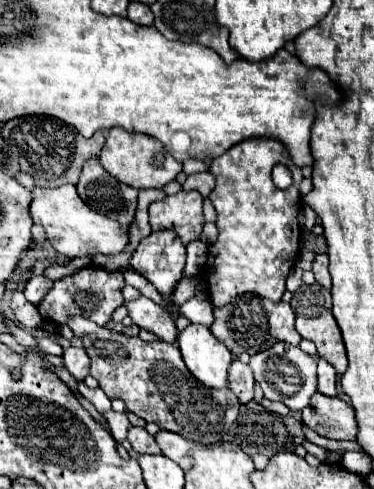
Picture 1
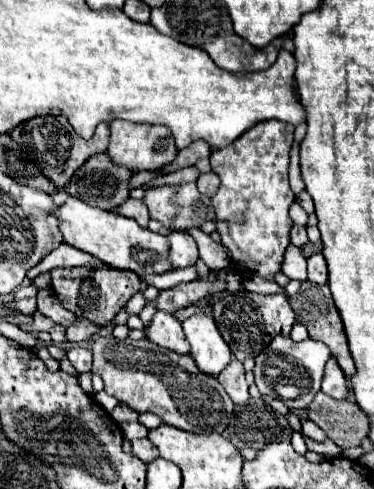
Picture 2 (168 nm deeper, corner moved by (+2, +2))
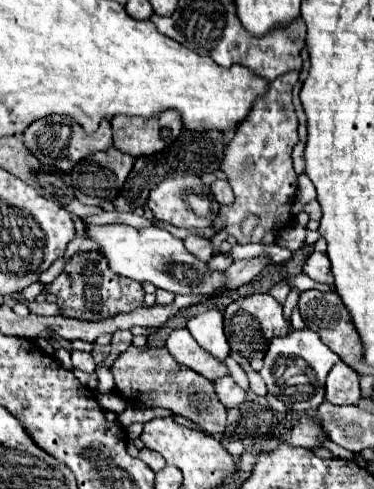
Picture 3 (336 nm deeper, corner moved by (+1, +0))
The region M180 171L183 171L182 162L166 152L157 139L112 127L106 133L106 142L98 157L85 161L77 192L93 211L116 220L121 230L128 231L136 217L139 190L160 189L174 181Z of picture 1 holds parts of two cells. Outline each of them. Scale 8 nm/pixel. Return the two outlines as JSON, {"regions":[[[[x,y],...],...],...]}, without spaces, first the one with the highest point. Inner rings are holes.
{"regions":[[[[121,127],[109,129],[104,147],[97,158],[108,174],[118,182],[137,190],[160,189],[170,181],[174,181],[176,175],[183,171],[182,162],[178,162],[175,157],[166,152],[163,144],[157,139],[141,133],[129,133]]],[[[98,158],[85,161],[77,192],[93,211],[116,220],[121,230],[130,229],[136,217],[139,190],[118,182],[102,168]]]]}

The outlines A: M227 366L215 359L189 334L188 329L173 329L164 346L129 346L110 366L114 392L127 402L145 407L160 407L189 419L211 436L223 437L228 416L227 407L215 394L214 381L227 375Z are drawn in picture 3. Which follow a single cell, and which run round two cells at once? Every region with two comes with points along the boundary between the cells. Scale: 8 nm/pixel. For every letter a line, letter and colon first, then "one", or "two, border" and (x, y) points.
A: two, border (163, 346), (179, 362), (189, 366), (213, 382)

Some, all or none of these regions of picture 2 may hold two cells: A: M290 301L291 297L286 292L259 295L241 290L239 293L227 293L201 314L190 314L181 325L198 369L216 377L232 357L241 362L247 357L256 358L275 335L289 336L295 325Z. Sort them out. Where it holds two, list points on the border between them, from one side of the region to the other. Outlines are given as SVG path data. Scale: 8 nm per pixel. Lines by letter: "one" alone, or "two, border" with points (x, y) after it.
A: two, border (209, 309), (219, 334), (232, 356)

